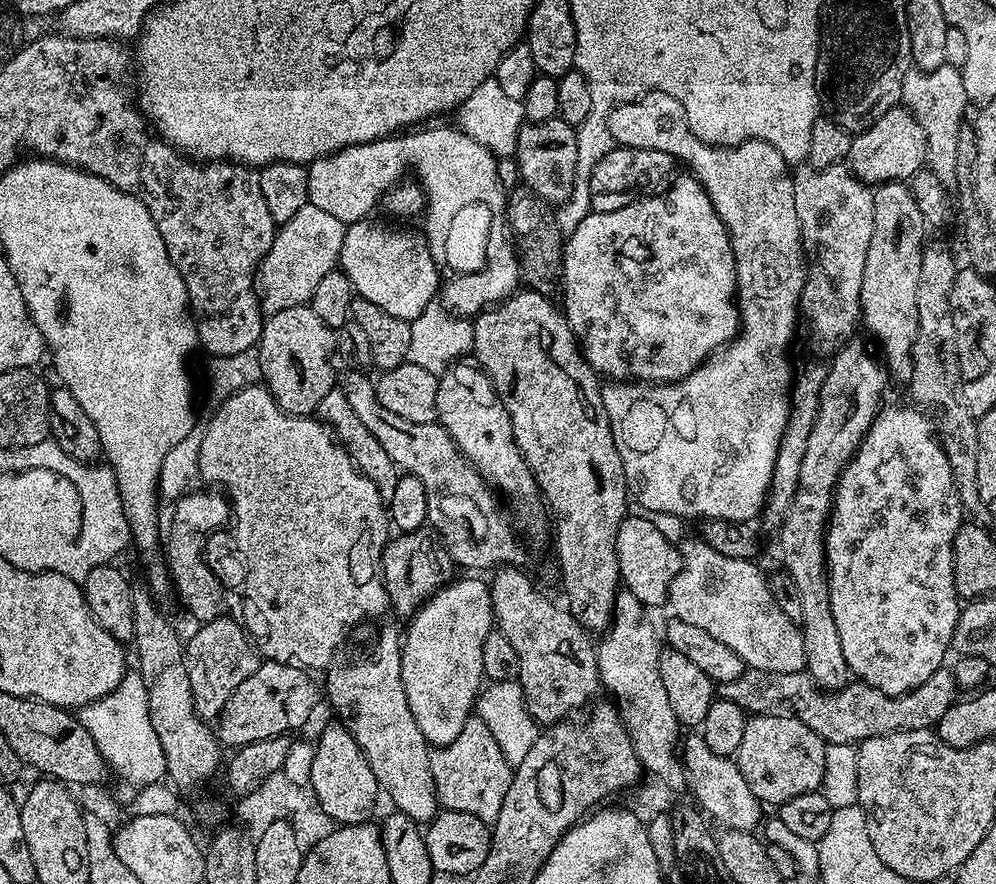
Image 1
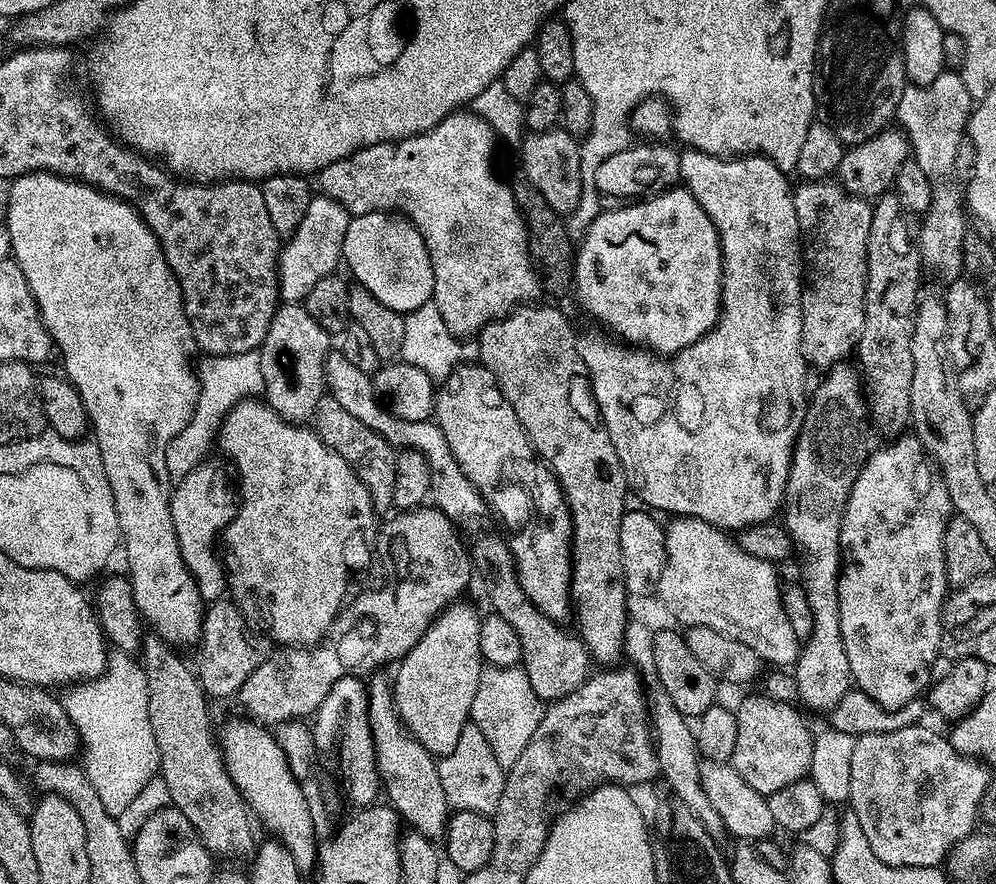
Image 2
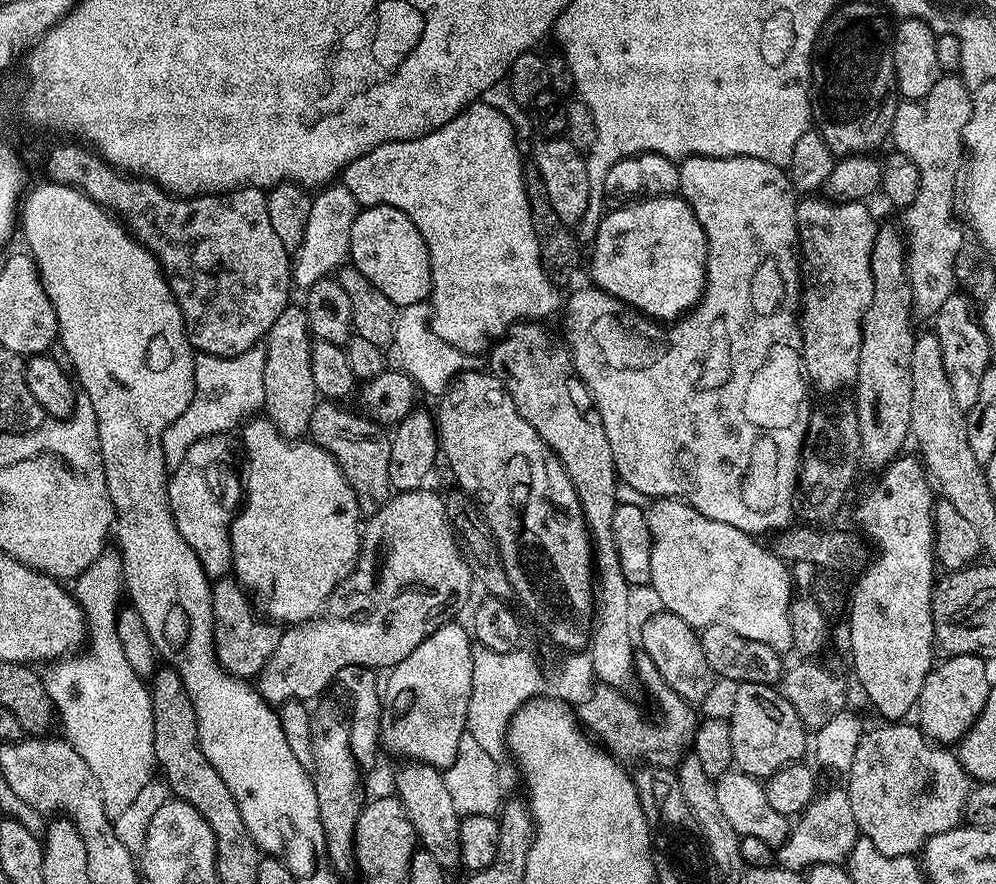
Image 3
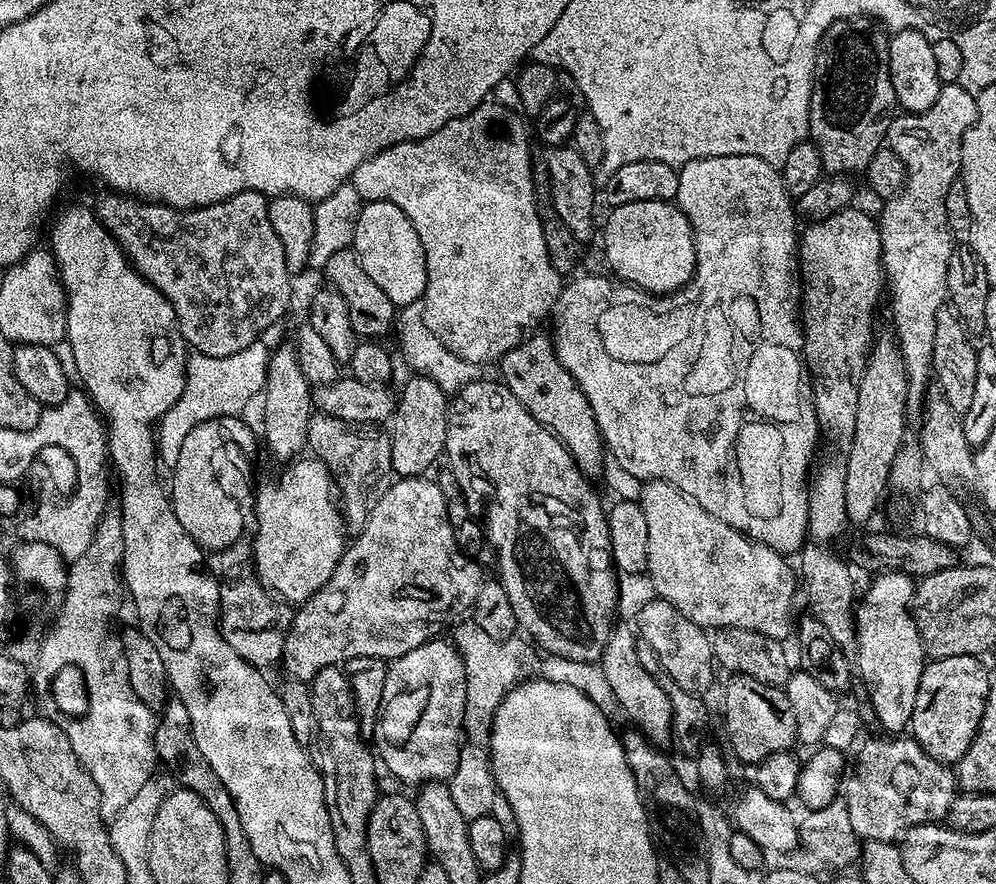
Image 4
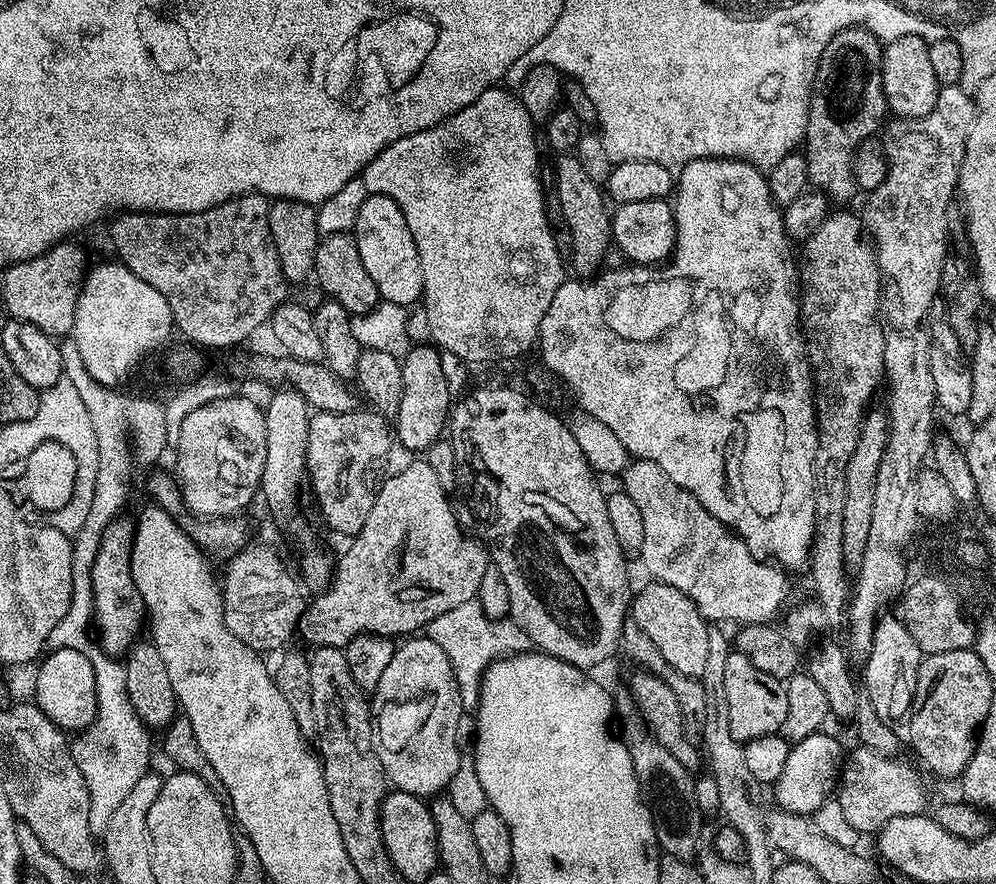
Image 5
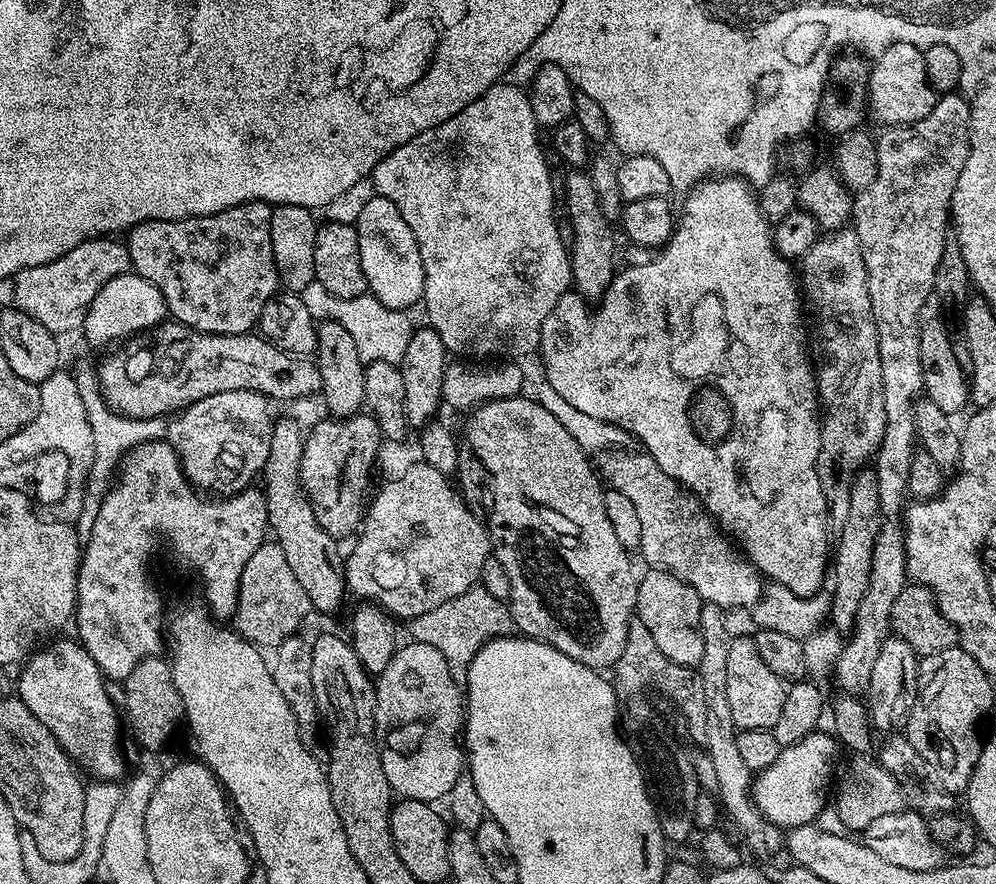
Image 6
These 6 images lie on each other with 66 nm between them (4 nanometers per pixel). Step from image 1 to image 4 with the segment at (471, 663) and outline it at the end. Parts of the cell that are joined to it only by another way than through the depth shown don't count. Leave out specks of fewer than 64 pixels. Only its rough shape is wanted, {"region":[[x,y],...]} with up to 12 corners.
{"region":[[428,640],[388,664],[374,752],[404,784],[458,770],[466,670]]}

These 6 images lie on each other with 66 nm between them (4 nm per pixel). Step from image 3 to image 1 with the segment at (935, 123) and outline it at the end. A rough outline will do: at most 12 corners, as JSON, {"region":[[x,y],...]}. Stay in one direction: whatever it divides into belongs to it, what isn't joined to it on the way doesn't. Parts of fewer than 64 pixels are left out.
{"region":[[959,68],[902,78],[903,107],[926,134],[926,164],[957,187],[970,107]]}

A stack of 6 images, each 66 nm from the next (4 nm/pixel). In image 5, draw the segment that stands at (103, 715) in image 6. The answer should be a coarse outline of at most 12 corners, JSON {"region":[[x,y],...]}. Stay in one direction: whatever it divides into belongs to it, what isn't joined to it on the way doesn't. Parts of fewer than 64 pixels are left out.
{"region":[[58,648],[39,661],[34,697],[65,733],[98,710],[88,653]]}

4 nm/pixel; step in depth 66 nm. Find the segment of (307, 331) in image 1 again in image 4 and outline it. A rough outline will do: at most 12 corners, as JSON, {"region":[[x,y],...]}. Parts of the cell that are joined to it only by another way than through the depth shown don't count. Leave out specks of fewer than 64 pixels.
{"region":[[295,347],[269,358],[264,436],[280,462],[308,448],[313,385]]}

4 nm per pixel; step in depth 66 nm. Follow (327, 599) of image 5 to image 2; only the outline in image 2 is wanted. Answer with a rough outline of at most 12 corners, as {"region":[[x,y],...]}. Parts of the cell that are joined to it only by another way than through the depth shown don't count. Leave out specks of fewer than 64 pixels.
{"region":[[435,506],[379,525],[388,577],[315,646],[242,682],[261,726],[304,720],[345,670],[403,660],[474,567]]}

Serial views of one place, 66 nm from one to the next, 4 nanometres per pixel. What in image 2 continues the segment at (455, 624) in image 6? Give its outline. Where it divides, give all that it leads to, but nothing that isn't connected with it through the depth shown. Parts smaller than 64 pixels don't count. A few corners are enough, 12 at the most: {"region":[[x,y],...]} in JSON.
{"region":[[523,667],[481,671],[470,723],[498,766],[518,762],[545,701]]}

